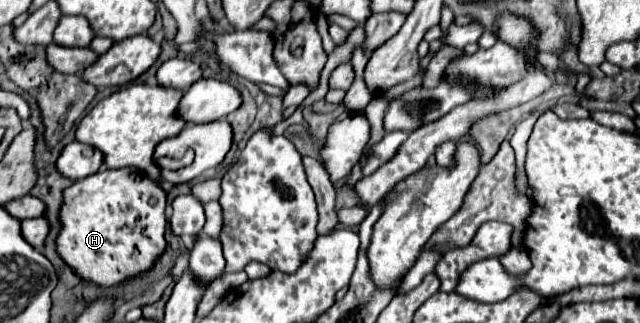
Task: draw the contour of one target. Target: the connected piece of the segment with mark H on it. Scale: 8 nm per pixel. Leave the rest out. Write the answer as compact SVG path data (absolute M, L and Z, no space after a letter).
M132 168L120 170L100 170L84 180L78 180L64 192L64 204L60 210L62 230L58 236L58 250L64 262L80 274L102 286L114 286L138 272L146 272L154 266L154 260L164 252L166 240L166 192L160 188L160 182L150 180L146 174Z

